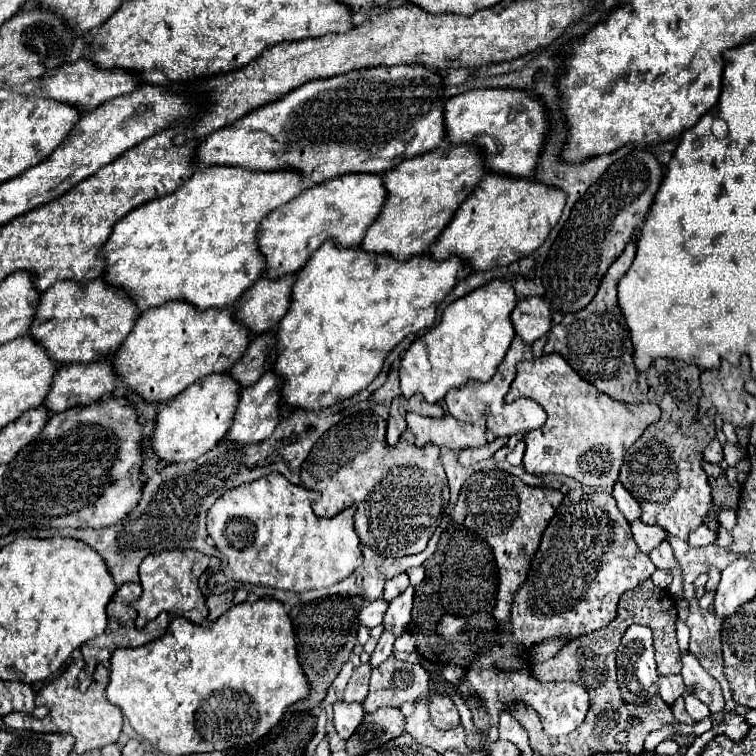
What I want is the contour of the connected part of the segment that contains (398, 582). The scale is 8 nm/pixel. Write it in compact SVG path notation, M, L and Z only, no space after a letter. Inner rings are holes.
M406 573L396 575L392 581L386 583L386 587L384 587L384 599L386 599L386 601L392 601L392 599L394 599L396 595L400 595L408 585L410 585L410 579L408 579Z

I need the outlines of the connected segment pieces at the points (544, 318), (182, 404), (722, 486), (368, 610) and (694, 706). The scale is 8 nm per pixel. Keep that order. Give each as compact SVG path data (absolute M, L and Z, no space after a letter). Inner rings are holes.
M542 297L520 299L510 315L514 331L522 337L524 343L532 345L536 339L550 331L550 307Z
M218 373L206 375L206 379L198 379L198 383L192 383L186 391L182 391L182 395L164 403L158 411L156 429L150 439L154 453L170 463L180 463L198 459L210 451L232 427L240 391L242 387L230 379L230 373Z
M726 477L722 479L710 479L710 487L712 487L712 499L716 505L728 505L728 507L736 507L738 505L738 489L734 485L730 485L726 481Z
M378 599L378 601L370 603L370 605L366 605L366 607L360 611L360 617L358 617L358 619L360 619L360 625L364 625L364 627L368 627L368 629L380 625L386 607L388 607L388 603L386 603L384 599Z
M688 695L688 697L686 697L686 711L688 711L688 715L690 715L692 719L696 719L696 721L702 721L702 719L706 719L706 717L710 715L708 707L706 707L700 699L696 699L694 695Z

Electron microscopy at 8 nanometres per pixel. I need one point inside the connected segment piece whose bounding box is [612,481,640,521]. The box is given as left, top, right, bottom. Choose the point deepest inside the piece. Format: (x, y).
(627, 504)

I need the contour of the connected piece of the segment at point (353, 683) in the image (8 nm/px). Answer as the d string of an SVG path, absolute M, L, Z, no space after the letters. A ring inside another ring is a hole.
M360 665L358 669L354 669L348 685L346 685L346 691L344 691L344 701L346 703L362 703L368 695L368 681L370 681L370 665Z

